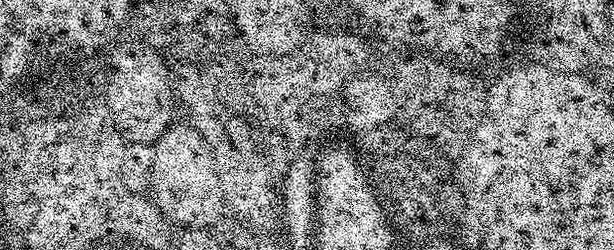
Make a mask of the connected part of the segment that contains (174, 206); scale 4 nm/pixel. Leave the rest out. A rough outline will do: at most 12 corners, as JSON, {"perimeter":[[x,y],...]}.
{"perimeter":[[204,136],[153,143],[152,197],[175,227],[217,227],[220,180]]}

